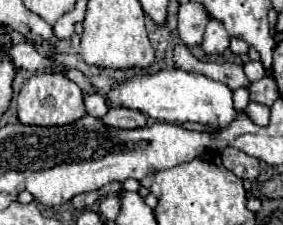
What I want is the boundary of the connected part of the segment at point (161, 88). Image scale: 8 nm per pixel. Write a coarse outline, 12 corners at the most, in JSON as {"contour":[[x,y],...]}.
{"contour":[[183,69],[119,83],[109,107],[227,127],[233,91]]}

